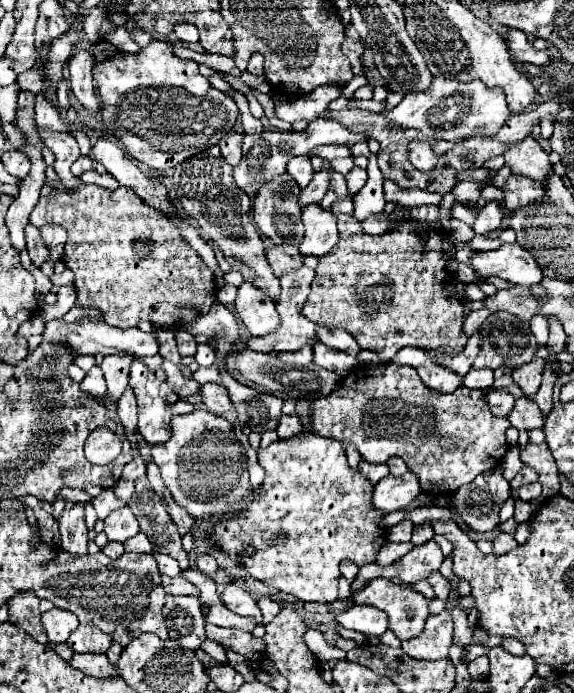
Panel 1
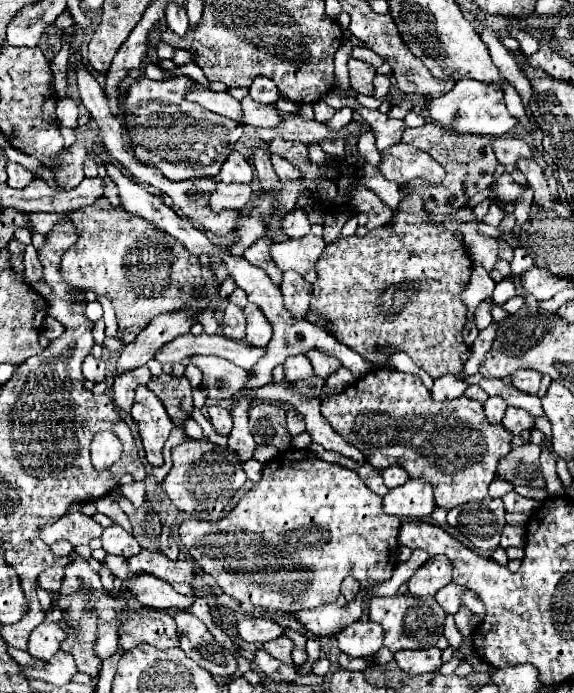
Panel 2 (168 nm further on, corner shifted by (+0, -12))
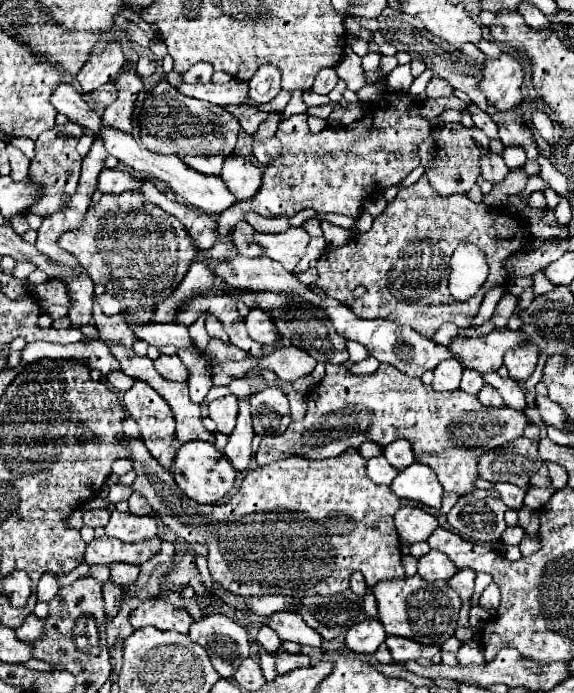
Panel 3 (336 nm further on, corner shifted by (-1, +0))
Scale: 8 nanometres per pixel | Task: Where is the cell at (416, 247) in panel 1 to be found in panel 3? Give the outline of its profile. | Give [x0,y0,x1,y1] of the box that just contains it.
[315,174,543,338]

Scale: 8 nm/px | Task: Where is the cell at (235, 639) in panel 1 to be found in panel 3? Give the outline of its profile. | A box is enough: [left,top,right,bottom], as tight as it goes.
[273,650,311,674]

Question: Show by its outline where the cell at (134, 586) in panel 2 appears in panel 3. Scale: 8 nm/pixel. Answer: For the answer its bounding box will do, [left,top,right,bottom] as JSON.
[111,564,141,586]

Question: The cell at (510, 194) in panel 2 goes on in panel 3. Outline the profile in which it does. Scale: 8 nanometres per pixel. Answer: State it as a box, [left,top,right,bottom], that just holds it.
[481,154,509,184]

